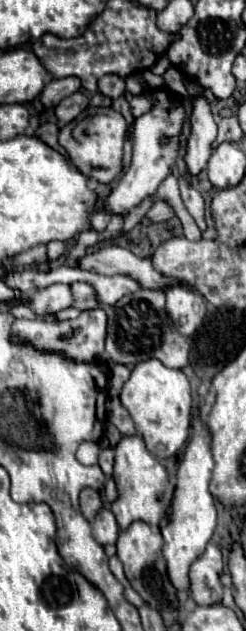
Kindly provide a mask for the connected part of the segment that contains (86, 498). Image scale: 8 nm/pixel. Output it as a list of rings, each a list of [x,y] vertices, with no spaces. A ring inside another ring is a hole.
[[[83,489],[81,497],[79,497],[79,503],[81,503],[81,513],[85,515],[85,519],[93,521],[93,517],[101,509],[101,497],[99,497],[99,493],[95,489]]]

